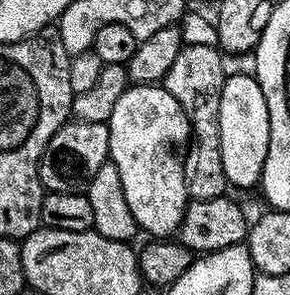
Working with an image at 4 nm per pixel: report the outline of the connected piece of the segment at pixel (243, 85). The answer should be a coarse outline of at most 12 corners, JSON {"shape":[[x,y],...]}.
{"shape":[[225,77],[218,108],[229,187],[257,185],[270,144],[266,96]]}

